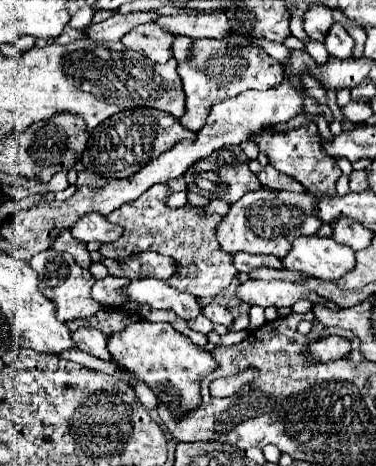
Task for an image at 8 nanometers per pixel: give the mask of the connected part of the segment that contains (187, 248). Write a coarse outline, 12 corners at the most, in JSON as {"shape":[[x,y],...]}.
{"shape":[[167,184],[111,212],[123,226],[105,256],[155,250],[177,260],[169,284],[217,296],[237,274],[215,226]]}

